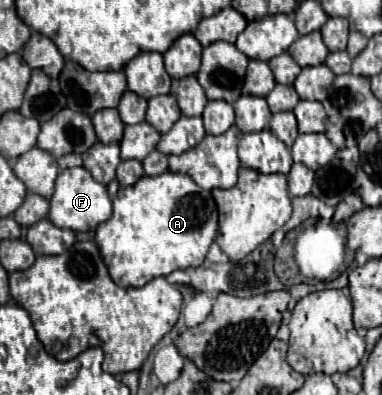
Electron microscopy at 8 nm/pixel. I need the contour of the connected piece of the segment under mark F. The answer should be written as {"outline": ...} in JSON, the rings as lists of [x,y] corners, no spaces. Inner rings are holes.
{"outline":[[[73,167],[63,169],[55,181],[55,193],[51,197],[51,209],[49,209],[49,221],[53,225],[59,225],[63,229],[71,231],[93,231],[97,225],[107,221],[111,217],[111,199],[107,195],[107,187],[91,177],[91,173],[85,167]]]}

